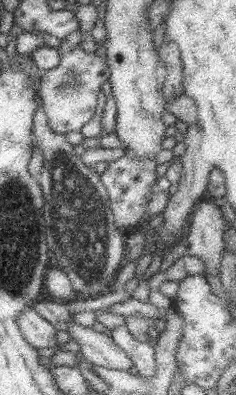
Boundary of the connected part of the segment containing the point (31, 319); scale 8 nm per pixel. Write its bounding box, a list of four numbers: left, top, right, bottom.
[17,308,56,349]

